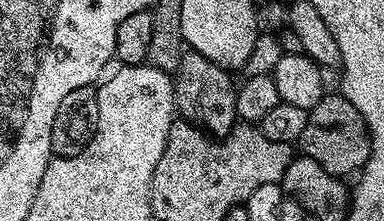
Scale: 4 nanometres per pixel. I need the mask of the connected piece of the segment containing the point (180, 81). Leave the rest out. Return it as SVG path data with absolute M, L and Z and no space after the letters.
M187 51L181 56L181 62L173 77L173 99L175 109L184 120L202 128L206 133L220 139L226 137L232 131L234 125L238 124L237 116L237 90L238 86L233 85L230 70L219 67L215 63L211 63L211 59L207 59L203 55Z

